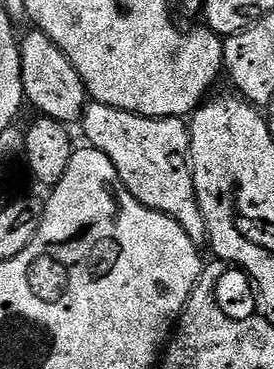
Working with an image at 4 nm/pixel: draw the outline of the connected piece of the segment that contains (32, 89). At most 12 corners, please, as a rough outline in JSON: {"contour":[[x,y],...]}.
{"contour":[[45,33],[19,44],[28,105],[78,121],[87,88]]}

